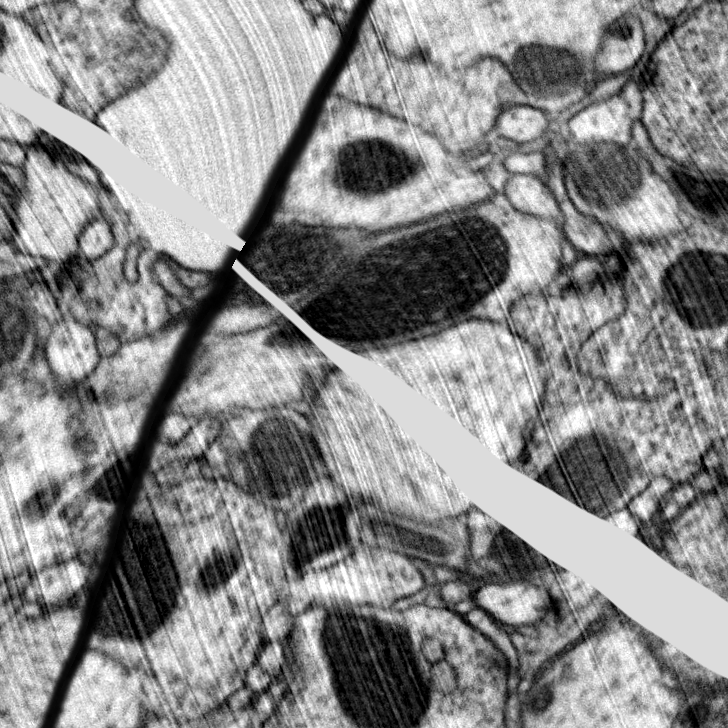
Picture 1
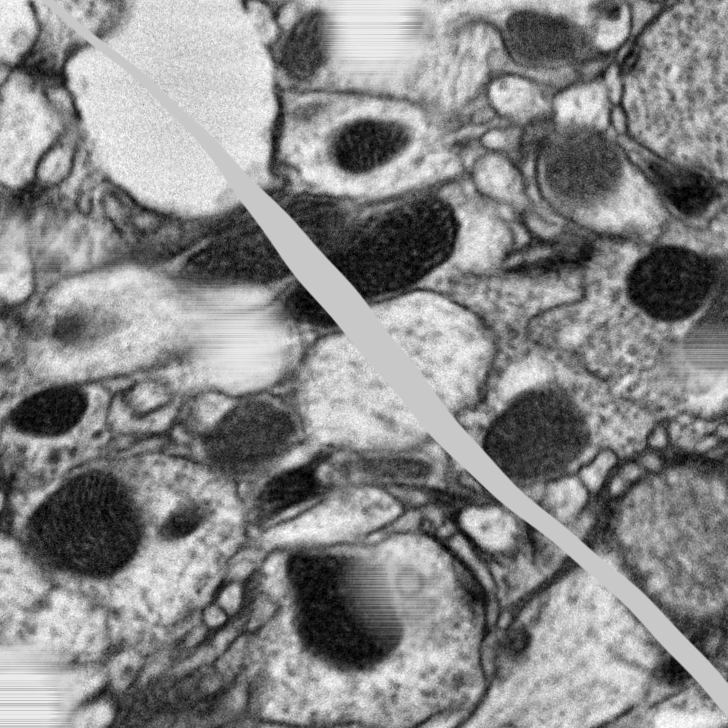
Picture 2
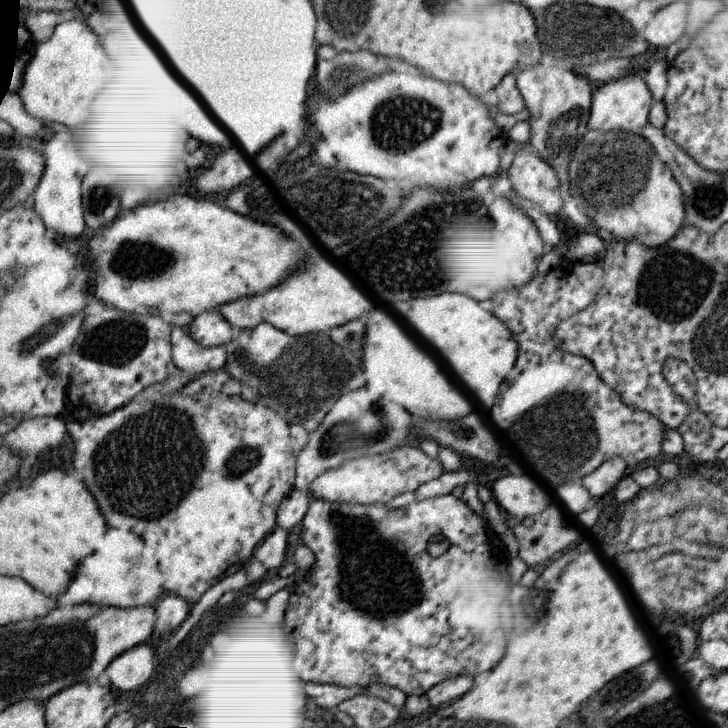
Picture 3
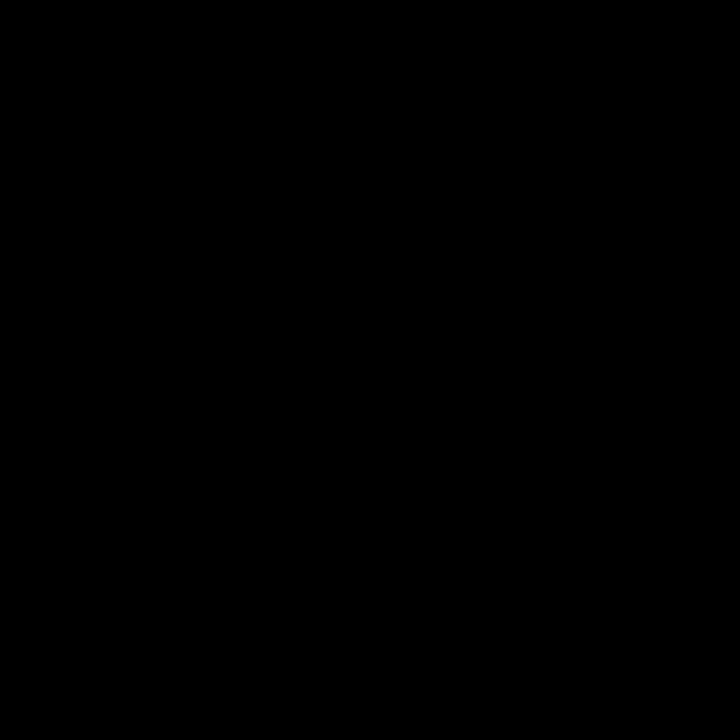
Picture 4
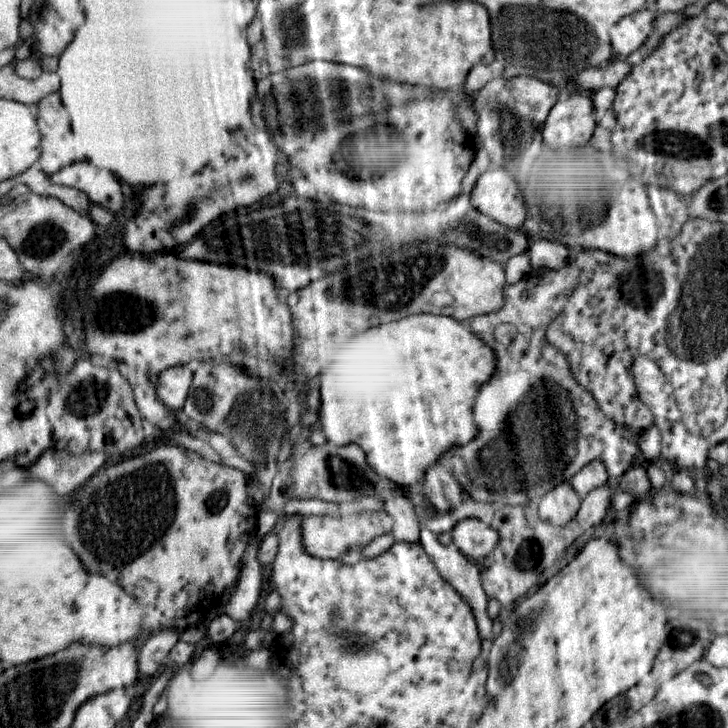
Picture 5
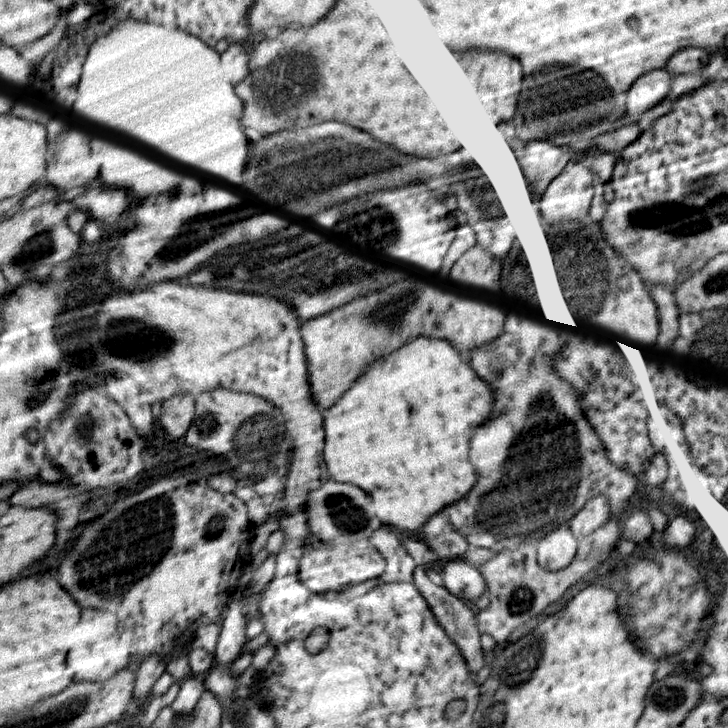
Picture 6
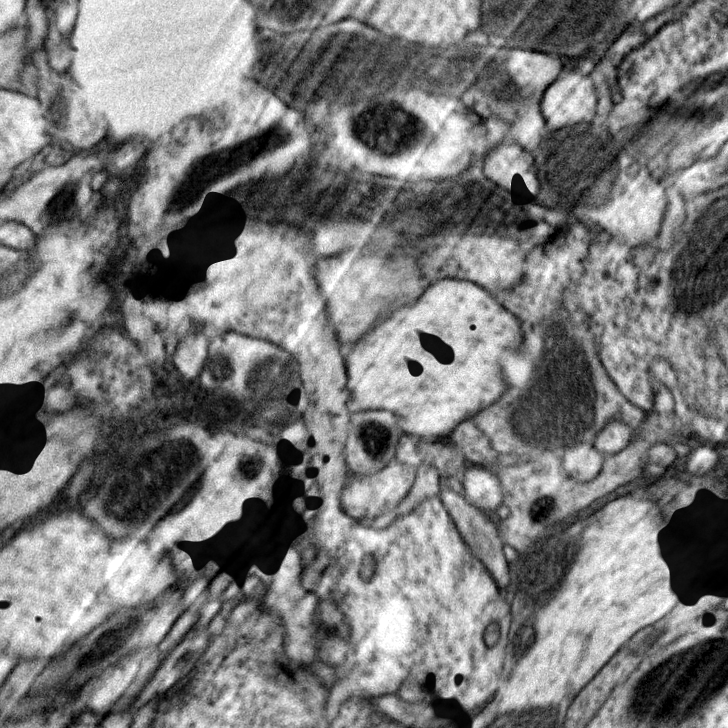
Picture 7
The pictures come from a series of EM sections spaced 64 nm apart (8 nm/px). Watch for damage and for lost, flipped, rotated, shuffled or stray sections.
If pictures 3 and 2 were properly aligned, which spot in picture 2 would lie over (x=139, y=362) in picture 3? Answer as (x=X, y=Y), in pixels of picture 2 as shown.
(x=78, y=428)

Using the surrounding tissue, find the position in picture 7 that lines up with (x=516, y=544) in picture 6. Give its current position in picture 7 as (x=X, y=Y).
(x=538, y=454)

